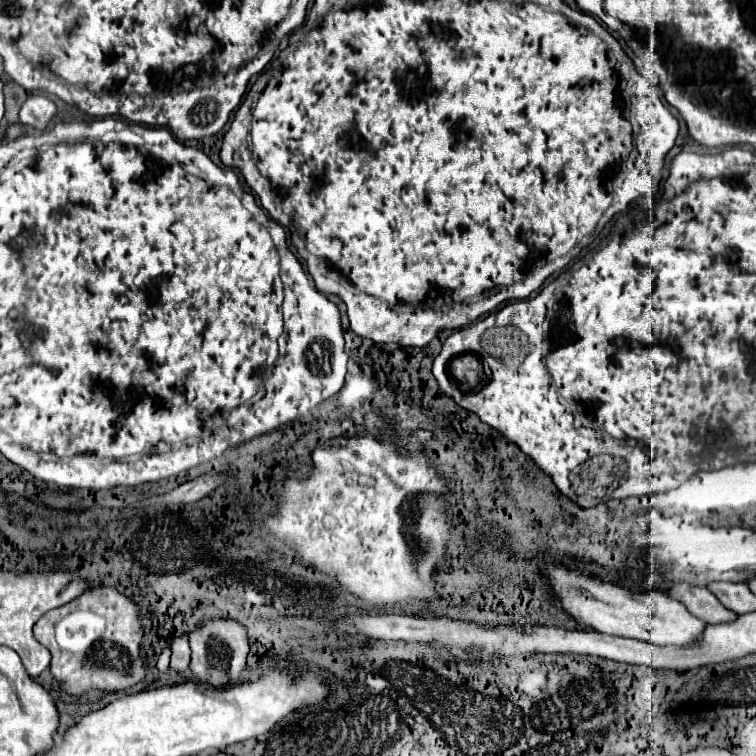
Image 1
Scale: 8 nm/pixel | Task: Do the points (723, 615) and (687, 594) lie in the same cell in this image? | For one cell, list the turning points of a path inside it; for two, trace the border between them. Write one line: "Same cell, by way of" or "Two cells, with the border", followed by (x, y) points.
Same cell, by way of (702, 610)

